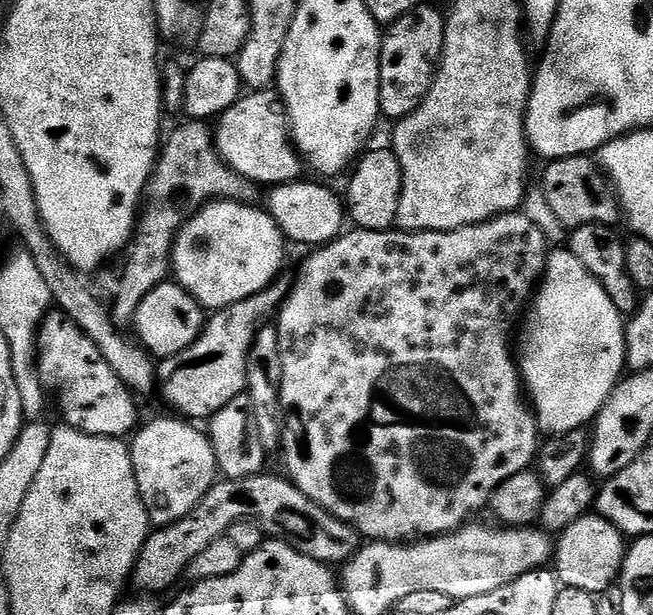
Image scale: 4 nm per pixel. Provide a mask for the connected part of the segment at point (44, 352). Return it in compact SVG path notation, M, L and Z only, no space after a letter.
M49 311L40 324L36 333L36 370L44 388L49 393L56 392L56 404L67 427L106 438L124 438L137 431L137 397L110 370L110 362L102 358L98 346L65 312Z

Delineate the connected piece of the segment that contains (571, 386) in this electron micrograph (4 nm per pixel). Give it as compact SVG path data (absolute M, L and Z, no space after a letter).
M570 250L549 251L543 277L518 328L520 345L517 343L514 348L514 360L518 365L522 388L530 401L536 427L541 433L548 432L544 434L549 437L561 436L595 421L596 415L622 379L625 327L625 317L616 309L614 302L610 302L610 294L606 294L590 270L586 270L586 266L582 266L582 262L578 262Z

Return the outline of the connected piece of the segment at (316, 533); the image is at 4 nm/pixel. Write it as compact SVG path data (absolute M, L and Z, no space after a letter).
M261 474L241 480L217 479L209 492L200 499L198 506L194 506L194 510L190 510L190 514L186 514L186 518L178 518L178 522L165 524L149 531L132 571L131 587L136 587L140 591L137 593L140 594L170 591L179 582L180 575L183 577L187 573L194 558L198 558L198 554L202 554L202 550L207 550L210 542L218 542L218 538L225 535L228 527L236 520L252 520L264 531L265 537L286 542L294 550L306 554L306 558L314 558L329 566L343 566L360 551L362 547L360 533L355 532L346 522L342 522L331 516L326 510L322 510L322 506L318 506L310 498L306 498L306 494L302 494L302 490L298 490L291 479L285 478L283 475L281 475L282 477L268 475Z

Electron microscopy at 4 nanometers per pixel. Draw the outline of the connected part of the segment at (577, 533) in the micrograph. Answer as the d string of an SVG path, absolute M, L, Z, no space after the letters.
M589 514L570 522L554 540L554 571L557 580L565 588L601 594L615 585L624 565L626 537L610 522L595 514Z

